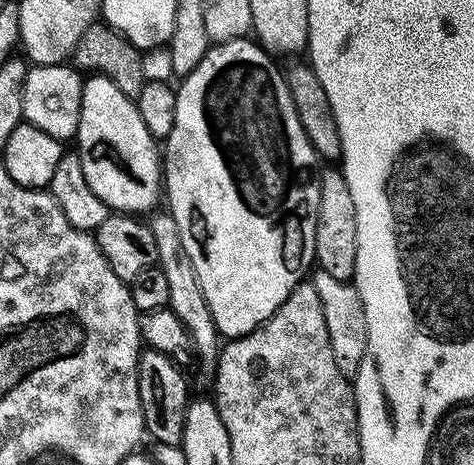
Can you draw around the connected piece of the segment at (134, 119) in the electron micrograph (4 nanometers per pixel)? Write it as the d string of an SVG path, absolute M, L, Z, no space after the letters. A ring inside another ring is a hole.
M90 74L83 82L83 97L79 125L75 136L75 150L81 158L83 177L87 177L87 185L91 185L91 193L99 197L109 206L110 212L127 215L144 216L144 211L152 212L157 198L163 195L163 155L159 150L158 140L147 133L147 125L143 125L143 117L139 113L136 102L129 99L105 75Z

